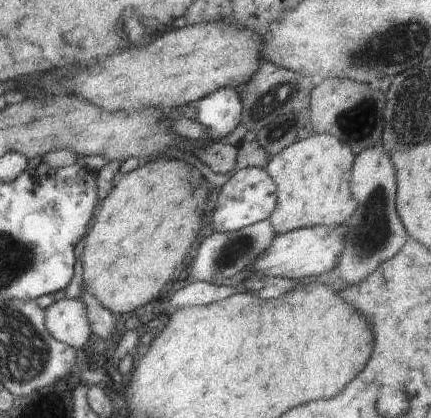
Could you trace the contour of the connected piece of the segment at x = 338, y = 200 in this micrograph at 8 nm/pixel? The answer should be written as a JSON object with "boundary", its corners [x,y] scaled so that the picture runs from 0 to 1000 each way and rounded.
{"boundary":[[[724,316],[703,335],[687,335],[640,368],[615,397],[624,421],[643,445],[643,488],[633,512],[622,522],[638,550],[638,560],[698,548],[731,545],[731,541],[787,541],[803,536],[828,498],[828,478],[812,459],[814,414],[826,371],[800,340],[791,340],[773,321]]]}

